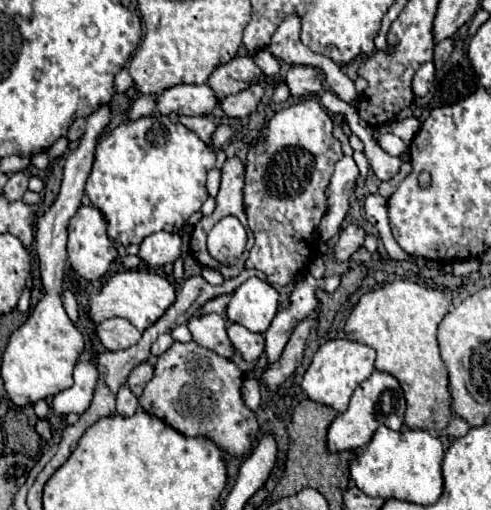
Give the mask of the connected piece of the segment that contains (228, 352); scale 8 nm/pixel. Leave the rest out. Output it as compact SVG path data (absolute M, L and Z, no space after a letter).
M207 314L203 318L193 318L187 322L187 326L197 344L217 352L219 356L223 356L227 360L233 360L235 348L225 332L227 322L219 314Z

